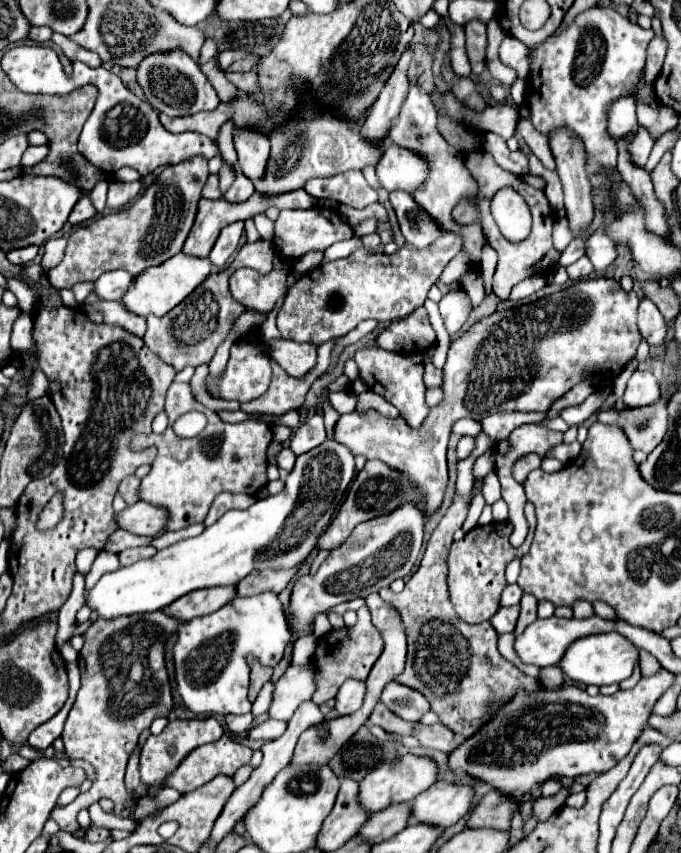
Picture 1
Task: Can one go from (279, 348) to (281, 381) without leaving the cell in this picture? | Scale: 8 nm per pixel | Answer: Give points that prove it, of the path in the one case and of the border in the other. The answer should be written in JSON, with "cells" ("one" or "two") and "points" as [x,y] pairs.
{"cells":"two","points":[[270,357],[273,357],[279,363],[279,366],[282,366],[291,376],[301,377],[316,366],[318,346]]}

